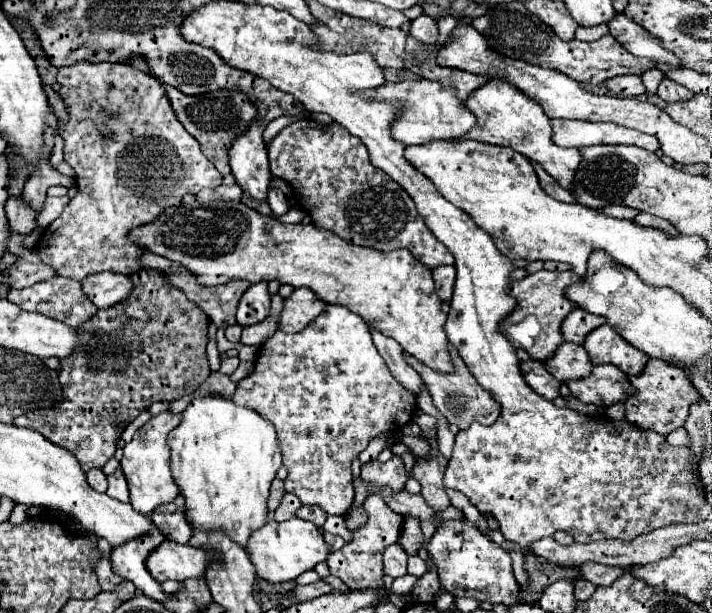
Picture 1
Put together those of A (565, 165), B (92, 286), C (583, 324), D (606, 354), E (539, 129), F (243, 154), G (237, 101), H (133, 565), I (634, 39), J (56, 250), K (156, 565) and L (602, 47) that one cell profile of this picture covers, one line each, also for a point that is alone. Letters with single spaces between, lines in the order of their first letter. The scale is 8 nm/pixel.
A E
B
C
D
F
G
H
I
J
K
L

